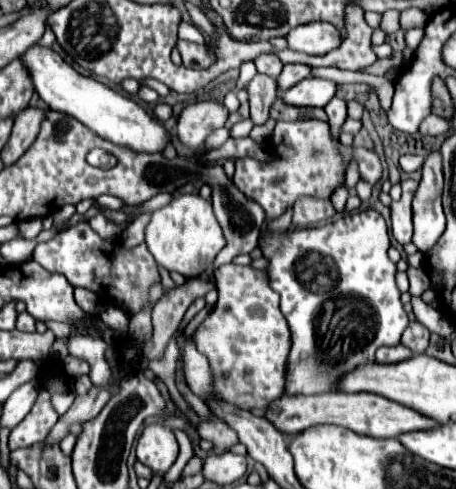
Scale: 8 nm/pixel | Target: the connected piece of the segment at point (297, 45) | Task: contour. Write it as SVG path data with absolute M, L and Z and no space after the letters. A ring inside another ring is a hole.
M313 21L303 23L301 27L295 27L287 35L289 49L307 53L307 55L325 55L333 49L337 49L343 43L339 27L325 21Z

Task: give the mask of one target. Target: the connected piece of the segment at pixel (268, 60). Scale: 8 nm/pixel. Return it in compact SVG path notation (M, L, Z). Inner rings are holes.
M261 55L261 57L257 57L255 65L257 65L259 73L269 75L269 77L277 77L277 73L283 71L283 63L275 55Z

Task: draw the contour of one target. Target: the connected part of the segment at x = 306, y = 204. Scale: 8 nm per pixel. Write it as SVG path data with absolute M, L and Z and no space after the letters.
M309 197L297 199L293 211L295 227L315 227L317 223L331 219L335 215L331 199L309 199Z

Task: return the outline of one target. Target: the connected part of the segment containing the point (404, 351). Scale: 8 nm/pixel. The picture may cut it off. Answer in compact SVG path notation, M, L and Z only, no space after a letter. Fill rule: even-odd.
M399 343L393 347L379 347L375 357L377 357L377 363L399 363L399 361L413 357L413 353L405 345Z

